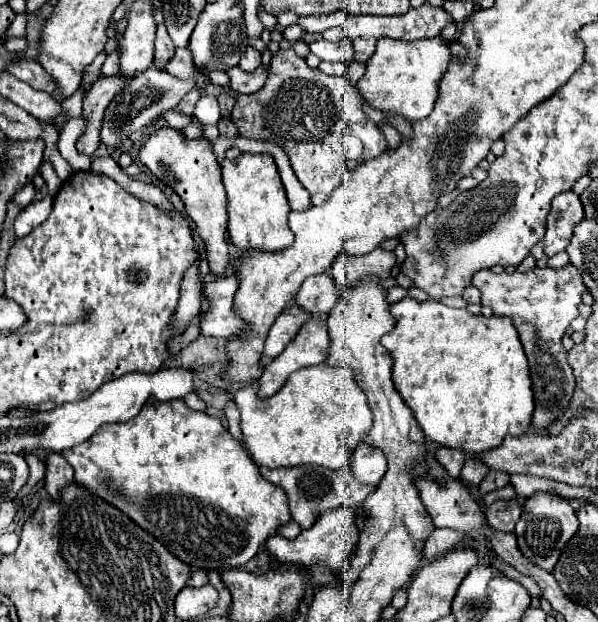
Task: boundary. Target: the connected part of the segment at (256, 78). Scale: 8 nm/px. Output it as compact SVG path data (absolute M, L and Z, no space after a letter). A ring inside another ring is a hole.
M261 65L253 73L245 73L239 67L235 67L235 69L229 69L227 75L231 77L229 87L233 91L239 91L239 93L255 93L255 91L259 91L265 85L265 81L269 77L269 65Z

